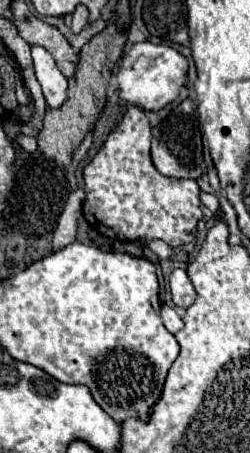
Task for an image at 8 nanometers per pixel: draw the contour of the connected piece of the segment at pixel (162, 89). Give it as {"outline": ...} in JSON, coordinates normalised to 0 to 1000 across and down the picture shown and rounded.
{"outline":[[[556,93],[532,97],[484,128],[476,155],[460,163],[476,185],[476,216],[556,234],[572,243],[644,243],[716,212],[716,194],[740,185],[748,132],[684,102]]]}

